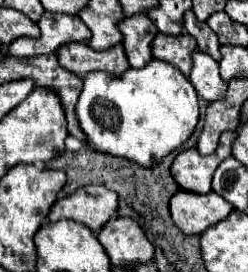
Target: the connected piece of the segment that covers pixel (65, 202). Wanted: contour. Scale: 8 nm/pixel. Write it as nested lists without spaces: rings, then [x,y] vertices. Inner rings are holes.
[[[96,186],[96,194],[88,194],[86,188],[78,188],[74,194],[68,194],[54,202],[50,208],[48,220],[58,222],[62,218],[76,220],[86,224],[94,234],[116,214],[118,196],[106,186]]]

